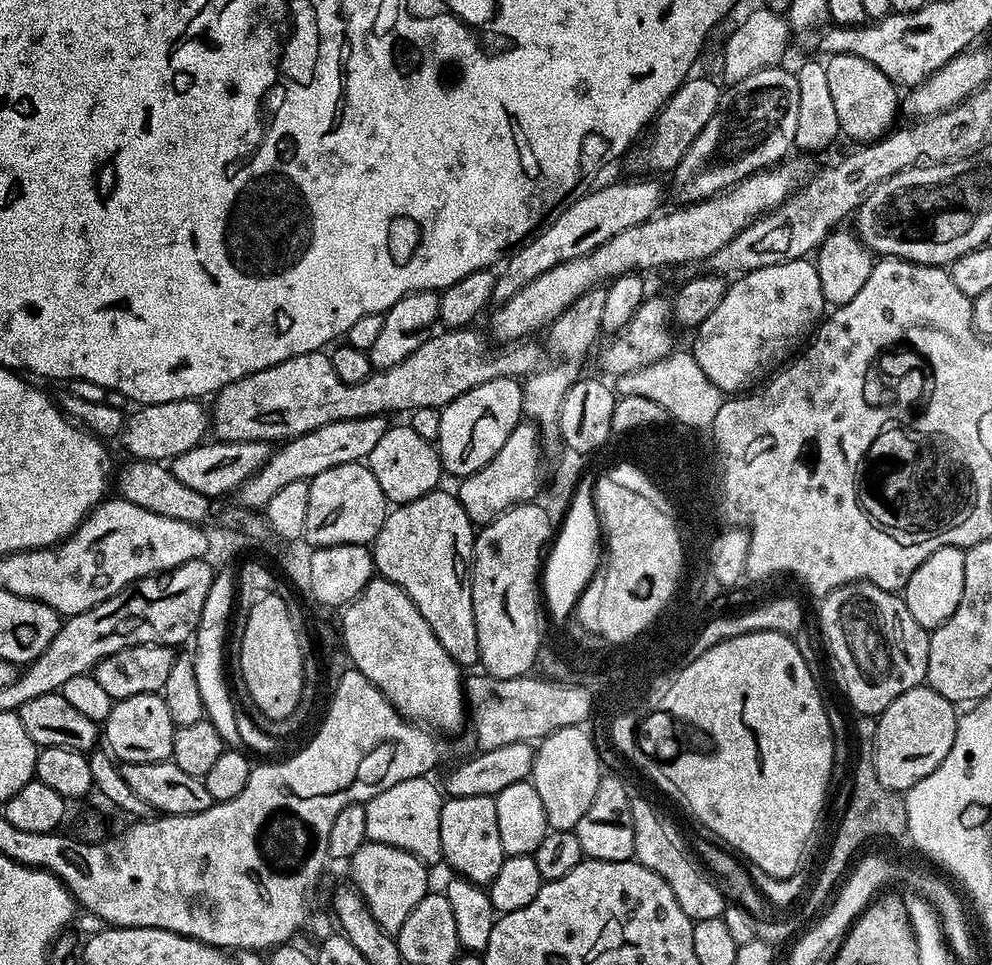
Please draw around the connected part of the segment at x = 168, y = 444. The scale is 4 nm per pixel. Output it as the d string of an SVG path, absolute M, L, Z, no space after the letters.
M199 399L158 402L143 405L133 416L131 413L122 433L127 455L137 460L171 462L178 454L186 454L186 450L201 444L210 432L210 412L200 404Z

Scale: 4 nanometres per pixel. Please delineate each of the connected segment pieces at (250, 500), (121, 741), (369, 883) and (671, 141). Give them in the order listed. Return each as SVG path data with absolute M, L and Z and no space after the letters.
M383 416L370 418L350 418L342 422L330 422L326 426L318 426L318 430L310 430L301 436L293 436L283 441L280 448L269 455L268 460L255 474L238 489L239 507L244 510L262 510L290 482L307 480L311 482L322 470L334 470L334 466L346 466L367 461L370 450L378 446L382 434L390 424Z
M160 692L134 694L134 698L117 700L110 714L102 722L102 740L107 751L123 763L158 763L167 761L172 754L176 723L166 710L166 702Z
M365 842L353 854L350 867L352 867L351 883L360 892L370 914L374 914L376 921L387 932L393 934L400 929L402 922L406 922L406 918L410 918L410 910L414 910L414 906L418 906L418 902L422 902L422 898L430 891L429 865L414 854L404 849L393 848L389 844Z
M689 77L682 86L665 102L664 107L656 114L655 120L651 121L650 133L652 141L648 148L644 148L632 160L633 173L636 174L660 174L656 172L671 173L676 165L690 150L694 138L702 134L706 122L714 118L714 110L718 110L721 89L719 83L714 83L708 78Z

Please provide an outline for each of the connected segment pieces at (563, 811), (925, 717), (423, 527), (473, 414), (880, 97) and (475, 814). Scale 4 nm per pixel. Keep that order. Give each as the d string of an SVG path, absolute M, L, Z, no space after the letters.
M580 726L560 728L539 741L532 758L530 783L542 798L542 810L546 810L546 822L553 832L571 832L576 829L582 814L586 814L602 775L600 756L596 744Z
M927 686L906 690L886 710L881 712L876 724L874 746L874 770L878 770L878 782L892 792L907 793L926 774L930 774L954 746L954 734L958 708L955 703Z
M437 490L428 492L422 498L418 498L414 502L406 502L405 504L395 505L389 511L388 517L384 519L384 525L380 533L376 535L374 543L371 545L372 560L376 564L376 572L383 579L394 582L394 586L401 588L404 593L414 602L414 606L418 606L418 614L422 614L422 618L426 618L426 622L430 626L430 630L434 630L434 638L438 638L438 642L442 642L442 646L446 650L446 654L450 654L450 658L454 658L454 662L461 666L467 664L475 665L479 661L478 654L478 630L474 622L474 598L472 597L472 545L474 543L474 525L472 519L466 514L466 510L462 510L460 500L451 491L443 492Z
M503 376L482 382L482 386L474 386L474 390L466 390L466 394L440 409L438 438L434 443L440 454L441 469L455 478L482 470L482 466L502 450L506 438L522 423L523 416L524 389L519 379Z
M842 52L829 55L824 68L826 81L830 86L830 99L834 101L834 110L838 114L838 126L845 137L848 135L850 139L856 140L852 142L879 140L897 123L896 112L898 116L902 96L897 85L886 78L886 74L878 70L878 66L874 66L866 58Z
M494 796L448 798L441 806L441 854L443 863L453 868L457 877L481 886L491 886L502 870L505 855L498 835L498 810Z

